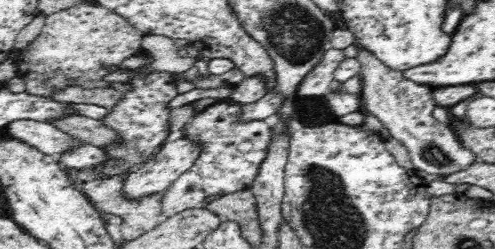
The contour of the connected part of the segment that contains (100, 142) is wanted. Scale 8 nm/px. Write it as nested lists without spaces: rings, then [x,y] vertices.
[[[77,113],[50,123],[74,139],[83,141],[84,144],[93,144],[101,148],[120,141],[118,132],[107,128],[101,120],[91,119]]]

